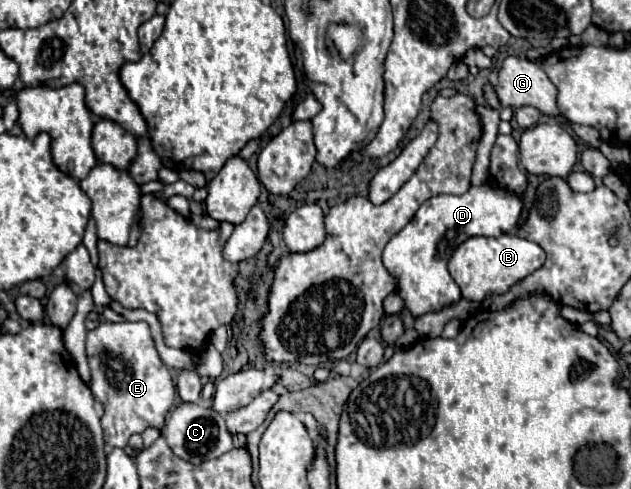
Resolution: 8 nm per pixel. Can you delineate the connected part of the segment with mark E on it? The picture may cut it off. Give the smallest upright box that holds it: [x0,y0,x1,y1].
[85,321,175,447]

